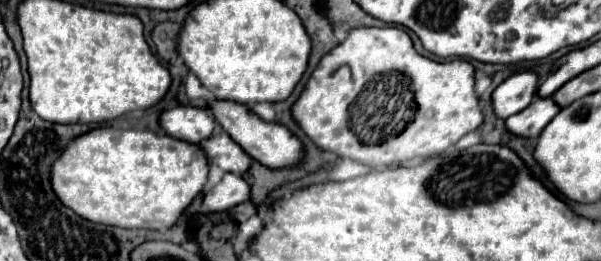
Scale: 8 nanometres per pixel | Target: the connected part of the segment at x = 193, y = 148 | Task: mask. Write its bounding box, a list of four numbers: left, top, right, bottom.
[49,126,209,230]

